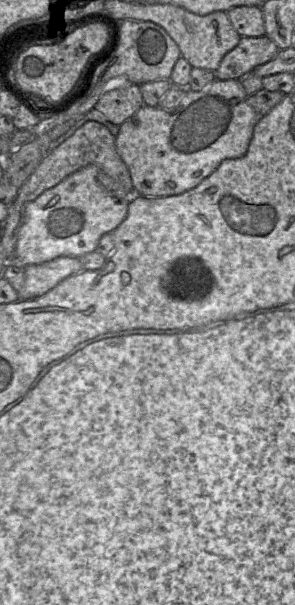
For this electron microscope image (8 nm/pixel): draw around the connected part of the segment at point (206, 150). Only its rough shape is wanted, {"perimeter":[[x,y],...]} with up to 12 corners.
{"perimeter":[[240,79],[143,104],[116,150],[134,192],[193,189],[248,150]]}

